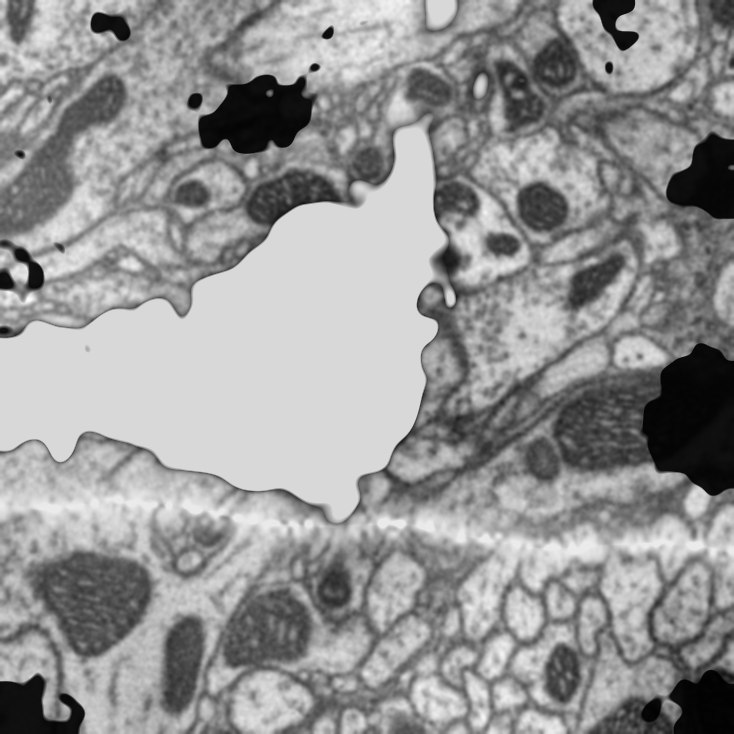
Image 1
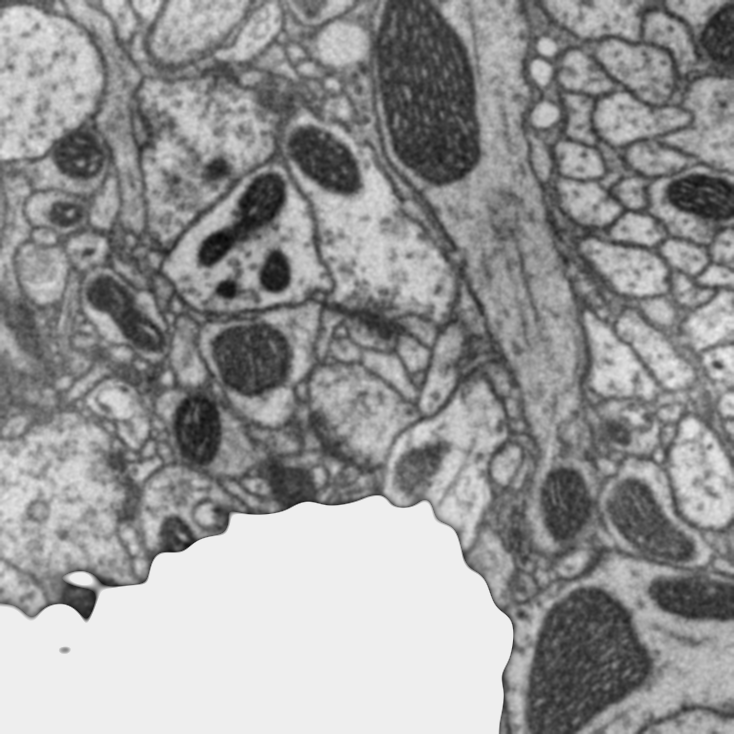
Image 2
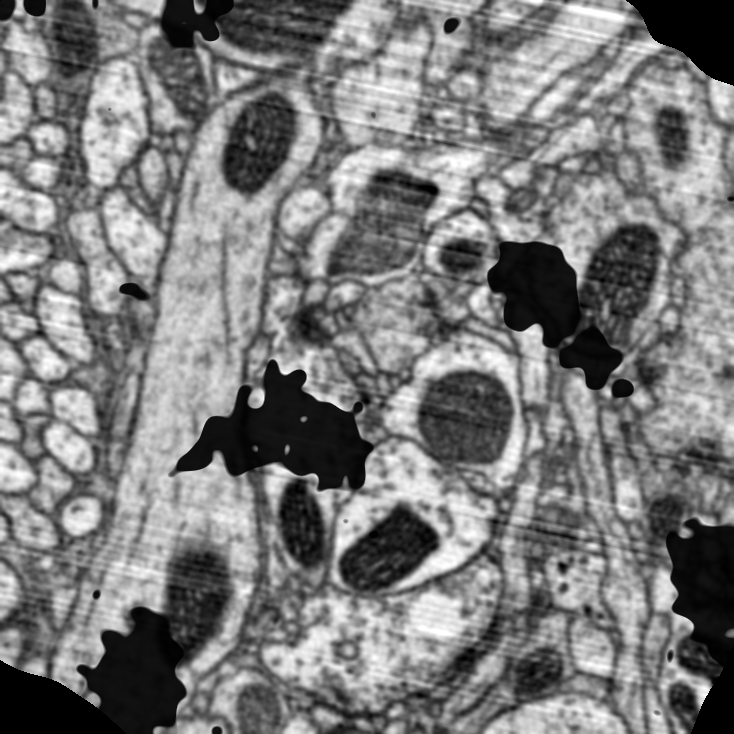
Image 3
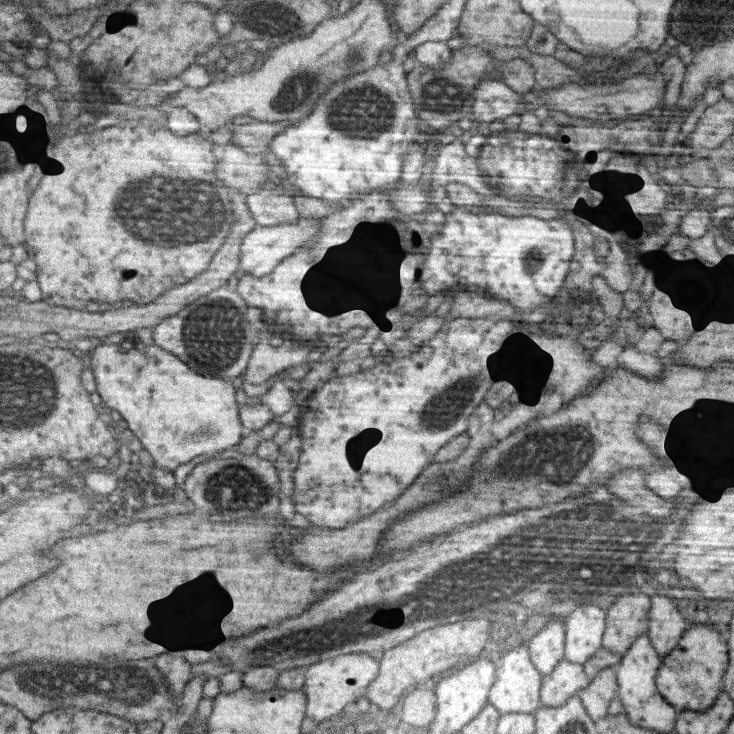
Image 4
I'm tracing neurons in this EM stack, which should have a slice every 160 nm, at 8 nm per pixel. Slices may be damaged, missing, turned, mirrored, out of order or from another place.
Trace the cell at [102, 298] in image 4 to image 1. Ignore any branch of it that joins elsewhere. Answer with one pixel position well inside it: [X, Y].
[214, 187]

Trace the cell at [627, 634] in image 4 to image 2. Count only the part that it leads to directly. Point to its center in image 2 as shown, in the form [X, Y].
[579, 126]

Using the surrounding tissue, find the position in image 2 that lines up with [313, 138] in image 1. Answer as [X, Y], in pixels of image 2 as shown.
[136, 401]

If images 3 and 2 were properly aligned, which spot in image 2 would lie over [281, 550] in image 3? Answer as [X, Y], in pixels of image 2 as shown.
[360, 165]

